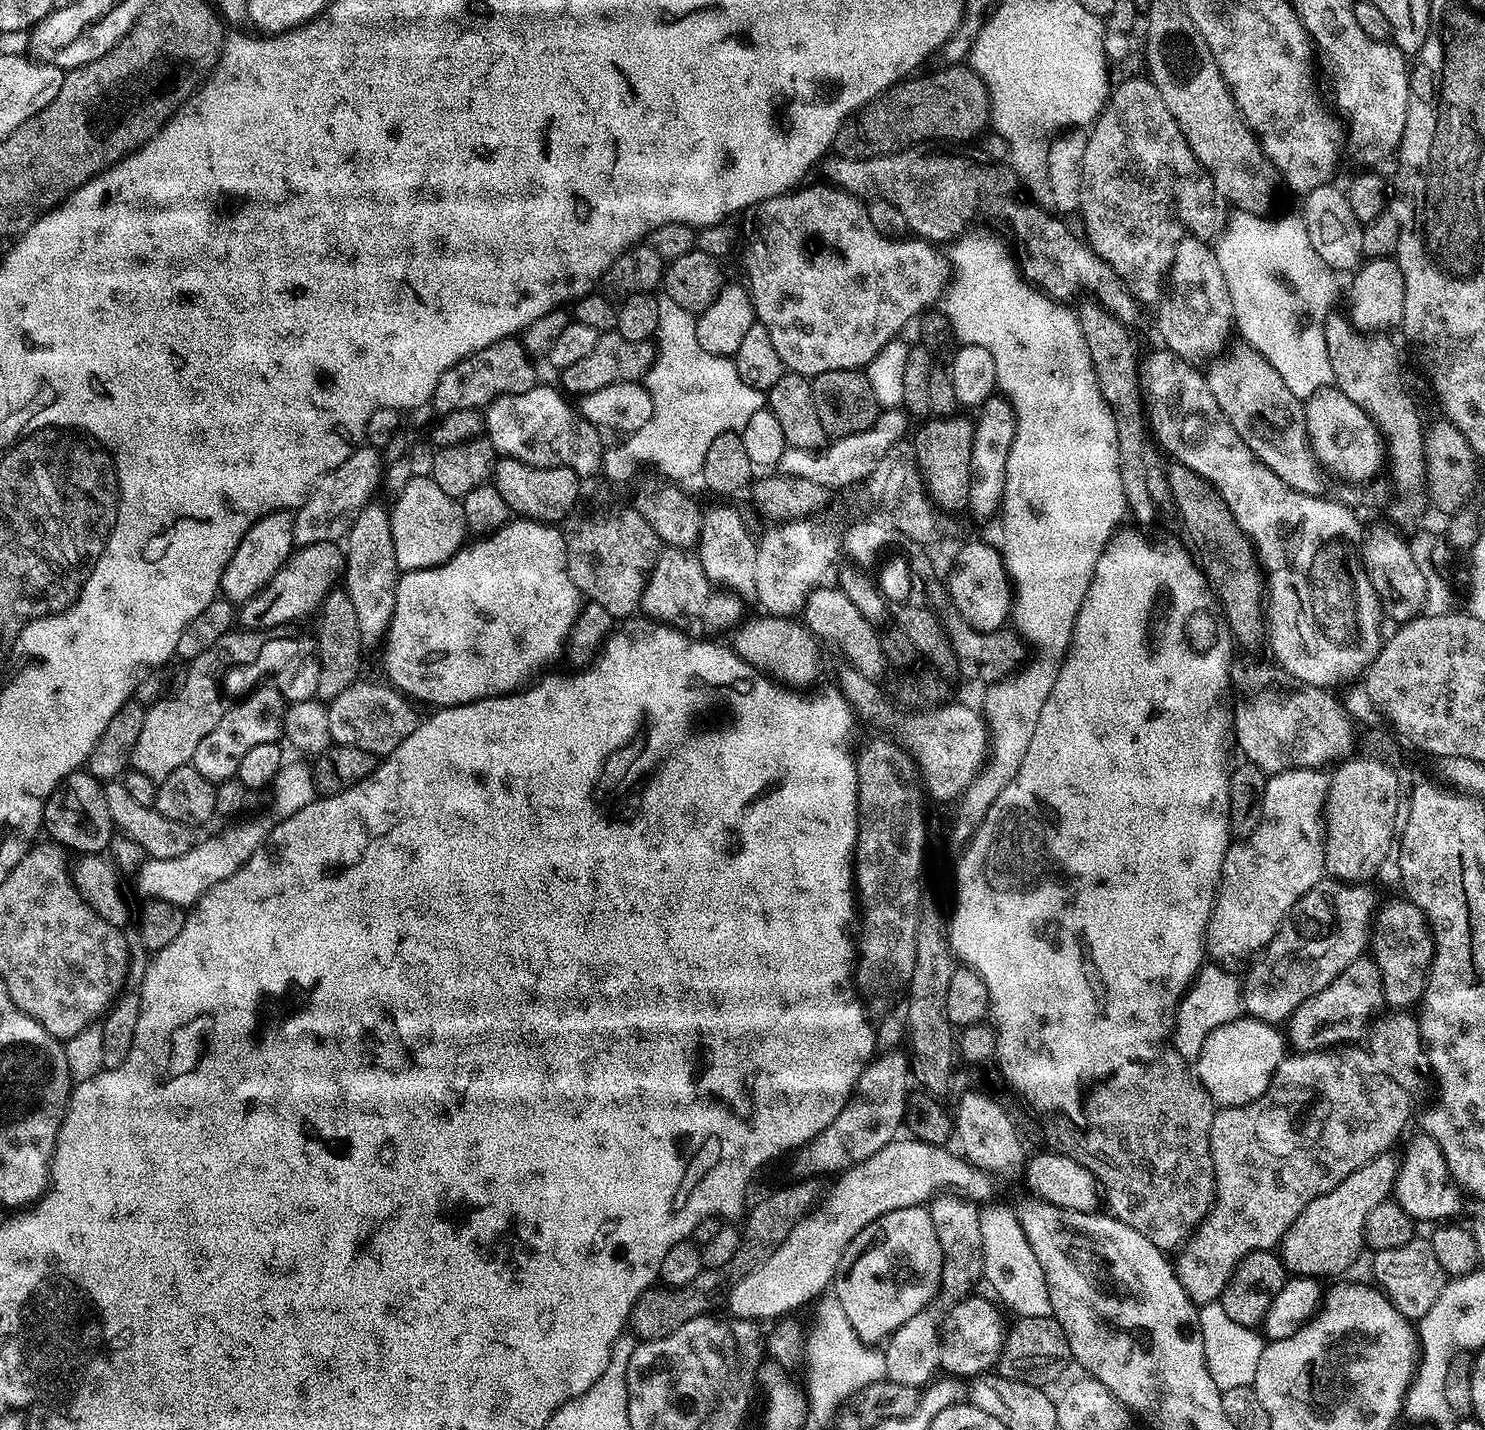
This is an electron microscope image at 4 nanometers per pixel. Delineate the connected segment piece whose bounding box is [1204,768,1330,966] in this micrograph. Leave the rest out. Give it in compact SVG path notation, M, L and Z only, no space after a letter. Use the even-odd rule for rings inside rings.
M1295 768L1294 770L1286 770L1285 772L1274 772L1267 777L1264 801L1261 806L1260 824L1257 825L1253 832L1248 836L1229 843L1228 853L1224 856L1224 861L1222 862L1220 890L1216 893L1216 904L1212 907L1212 913L1208 919L1208 927L1204 934L1207 955L1211 957L1215 963L1221 966L1236 966L1232 964L1244 963L1244 965L1247 965L1253 957L1257 954L1263 953L1264 949L1268 947L1268 943L1270 943L1274 938L1274 934L1278 931L1281 924L1284 923L1289 913L1291 913L1293 906L1298 902L1298 898L1302 898L1302 894L1306 894L1306 890L1310 890L1310 886L1314 886L1319 882L1319 880L1325 879L1326 869L1324 867L1324 833L1322 831L1322 813L1324 810L1324 803L1328 800L1329 779L1330 776L1327 771L1317 770L1315 768Z

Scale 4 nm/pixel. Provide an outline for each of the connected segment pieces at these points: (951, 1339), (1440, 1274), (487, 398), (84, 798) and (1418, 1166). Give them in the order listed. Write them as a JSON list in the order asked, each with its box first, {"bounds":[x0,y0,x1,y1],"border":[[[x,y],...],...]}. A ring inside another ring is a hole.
[{"bounds":[940,1295,1006,1378],"border":[[[969,1295],[958,1303],[947,1309],[948,1317],[945,1315],[942,1320],[942,1343],[940,1346],[940,1368],[952,1378],[974,1378],[979,1374],[987,1373],[996,1364],[1000,1351],[1006,1345],[1006,1323],[1000,1317],[1001,1309],[995,1303],[991,1304],[984,1296]]]},{"bounds":[1371,1238,1446,1322],"border":[[[1415,1238],[1398,1249],[1382,1250],[1372,1257],[1371,1279],[1408,1320],[1419,1322],[1437,1302],[1446,1283],[1444,1271],[1434,1256],[1431,1243],[1427,1239]]]},{"bounds":[430,338,538,416],"border":[[[509,338],[494,342],[464,360],[459,360],[453,368],[446,370],[446,374],[442,374],[432,395],[430,408],[436,414],[445,416],[454,410],[484,410],[500,396],[522,394],[538,384],[536,368],[531,363],[535,364],[519,339]]]},{"bounds":[42,770,114,854],"border":[[[87,770],[71,772],[65,780],[60,781],[44,803],[42,828],[65,850],[73,848],[76,854],[103,853],[114,839],[114,825],[110,818],[110,806],[106,806],[104,784]]]},{"bounds":[1394,1134,1462,1222],"border":[[[1417,1134],[1405,1146],[1404,1157],[1402,1155],[1399,1157],[1396,1170],[1394,1200],[1416,1222],[1421,1222],[1421,1220],[1440,1220],[1436,1222],[1446,1222],[1449,1221],[1446,1219],[1459,1210],[1460,1196],[1462,1197],[1462,1192],[1459,1187],[1451,1186],[1452,1188],[1448,1188],[1448,1184],[1450,1185],[1450,1177],[1448,1175],[1448,1167],[1446,1166],[1446,1158],[1442,1158],[1442,1150],[1438,1146],[1438,1142],[1434,1142],[1434,1138],[1430,1138],[1429,1136]]]}]

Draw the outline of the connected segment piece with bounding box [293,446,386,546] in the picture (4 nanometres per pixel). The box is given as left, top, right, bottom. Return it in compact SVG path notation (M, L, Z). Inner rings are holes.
M371 446L357 447L334 470L326 473L322 479L313 486L312 492L295 509L293 515L293 538L297 545L317 544L318 542L336 542L347 537L350 521L361 508L373 499L372 496L382 484L382 477L386 471L385 461L380 461L381 453Z

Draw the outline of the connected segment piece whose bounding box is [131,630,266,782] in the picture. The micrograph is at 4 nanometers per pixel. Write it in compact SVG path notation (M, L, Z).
M256 630L227 632L210 646L210 650L190 661L188 673L182 676L182 683L176 691L145 711L142 734L138 734L138 742L134 742L131 767L159 782L174 774L178 766L192 763L198 742L202 742L202 738L206 738L206 734L210 734L224 717L226 703L220 697L220 679L227 674L228 668L236 668L239 664L255 665L259 661L260 649L266 643L265 637L260 636L263 635Z

